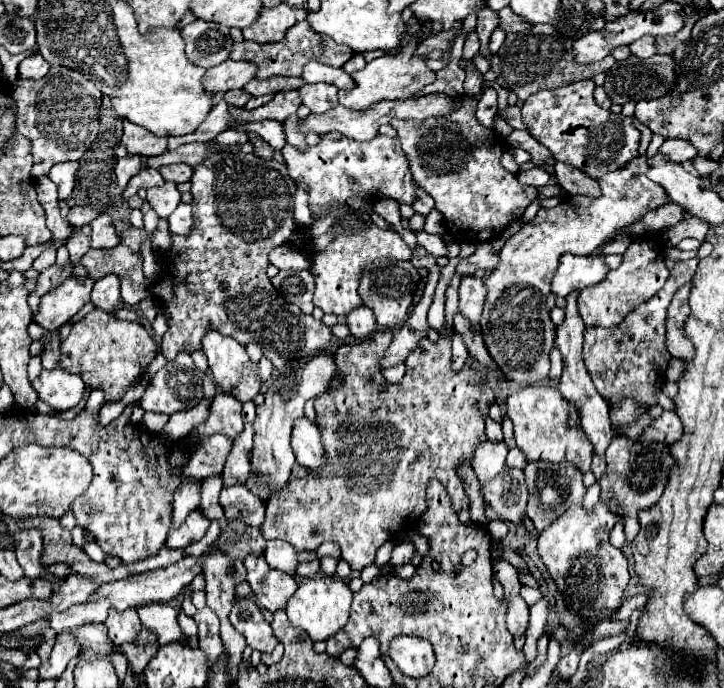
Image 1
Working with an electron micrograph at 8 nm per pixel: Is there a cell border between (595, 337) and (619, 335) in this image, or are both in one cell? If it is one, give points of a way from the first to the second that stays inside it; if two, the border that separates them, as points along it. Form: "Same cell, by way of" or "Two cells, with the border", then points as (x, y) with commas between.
Same cell, by way of (607, 333)

